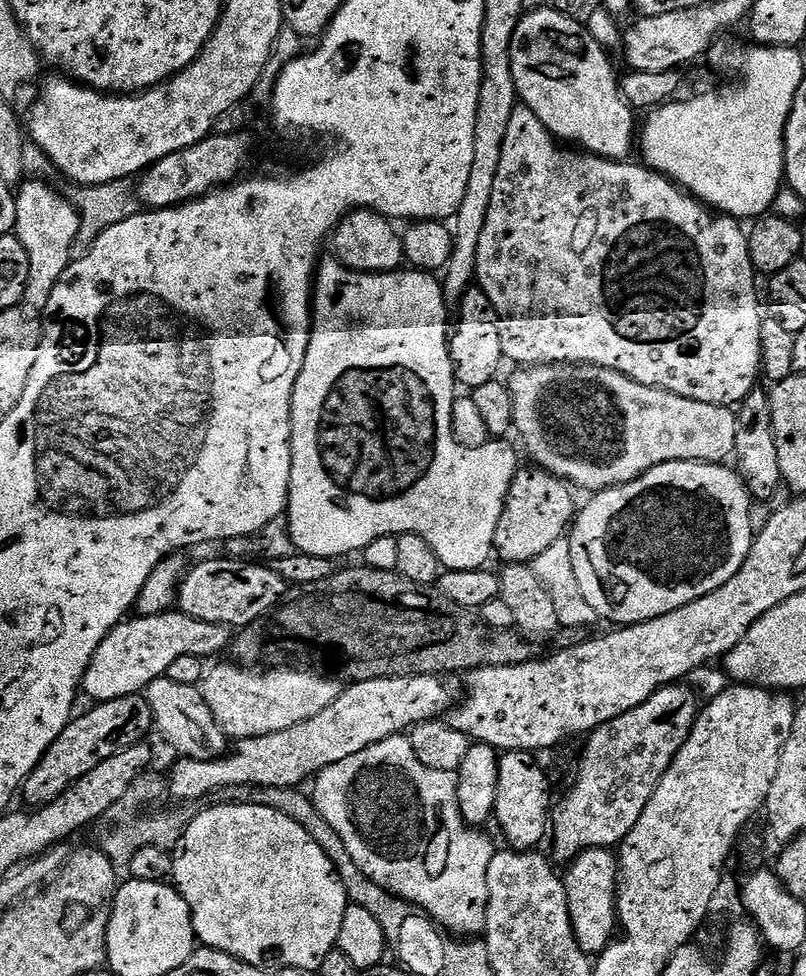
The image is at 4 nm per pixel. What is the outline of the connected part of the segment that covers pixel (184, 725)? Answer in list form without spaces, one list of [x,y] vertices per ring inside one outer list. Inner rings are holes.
[[[161,678],[146,690],[146,697],[153,712],[155,731],[160,731],[161,738],[174,751],[180,752],[176,754],[190,760],[204,761],[213,753],[220,754],[225,751],[223,748],[226,737],[220,731],[220,725],[213,720],[212,711],[197,686],[182,686],[173,680]],[[212,748],[216,752],[212,752]]]

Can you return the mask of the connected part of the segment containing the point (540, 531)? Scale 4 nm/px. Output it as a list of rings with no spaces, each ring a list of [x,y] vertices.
[[[535,466],[527,467],[521,467],[512,480],[502,518],[498,522],[494,552],[504,559],[505,565],[531,565],[538,554],[554,546],[554,542],[565,539],[574,520],[573,489],[548,472]]]

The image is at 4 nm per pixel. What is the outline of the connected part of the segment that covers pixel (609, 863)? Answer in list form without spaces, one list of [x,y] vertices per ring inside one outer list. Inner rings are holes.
[[[591,848],[576,857],[568,876],[563,877],[564,889],[568,891],[568,909],[572,929],[582,950],[599,954],[613,943],[618,928],[618,860],[607,848]],[[613,931],[613,936],[612,936]]]

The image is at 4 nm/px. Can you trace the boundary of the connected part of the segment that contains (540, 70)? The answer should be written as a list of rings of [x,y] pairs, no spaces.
[[[551,6],[533,8],[521,16],[514,30],[514,42],[510,46],[510,62],[519,99],[523,107],[538,114],[559,141],[587,148],[609,159],[624,160],[627,152],[634,148],[634,133],[638,128],[637,113],[628,103],[618,76],[616,80],[616,68],[607,50],[600,45],[599,38],[574,17]]]

